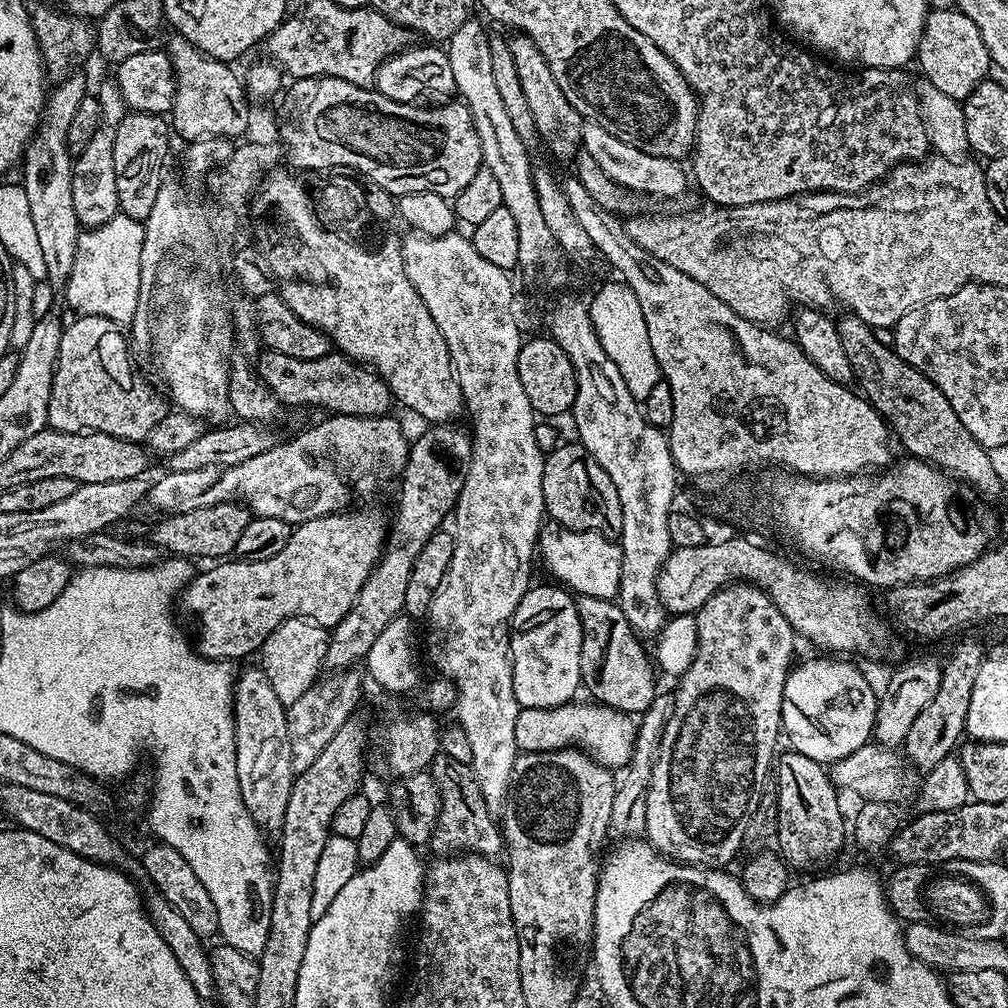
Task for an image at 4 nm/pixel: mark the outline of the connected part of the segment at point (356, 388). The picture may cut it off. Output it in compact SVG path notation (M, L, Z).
M271 350L261 353L254 369L281 405L304 408L309 404L338 416L387 416L393 411L394 397L382 377L335 350L328 351L322 358L290 358L290 354Z

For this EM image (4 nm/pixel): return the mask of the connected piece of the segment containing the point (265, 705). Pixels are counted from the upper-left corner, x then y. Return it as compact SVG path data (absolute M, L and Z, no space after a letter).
M253 666L237 675L233 692L235 762L242 802L265 834L279 833L286 818L295 772L291 761L287 707L279 701L263 668Z

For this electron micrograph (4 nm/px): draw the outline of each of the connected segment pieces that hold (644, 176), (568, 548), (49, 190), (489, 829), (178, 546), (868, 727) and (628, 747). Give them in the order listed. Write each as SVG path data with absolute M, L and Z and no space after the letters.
M585 123L583 130L583 151L589 152L594 158L594 162L598 162L598 166L602 166L604 173L614 182L618 182L618 186L628 188L637 194L645 192L648 196L680 196L684 192L684 187L690 184L685 169L683 172L677 161L646 154L642 150L622 142L622 138L614 138L614 134L607 132L600 124Z
M548 522L540 529L538 556L567 589L581 596L612 600L619 595L621 548L611 537L594 531L574 531L561 524Z
M73 74L55 85L57 88L47 93L44 102L44 115L32 140L22 157L24 180L22 187L26 202L30 202L30 214L34 218L34 227L38 234L38 243L42 245L42 254L46 258L48 271L47 283L56 290L63 289L74 262L76 243L82 231L82 225L74 214L74 194L72 193L73 153L68 147L70 126L74 122L74 113L78 110L82 98L89 95L90 88L79 74Z
M438 754L432 760L430 771L440 791L440 817L436 823L436 829L432 832L430 848L433 848L436 854L475 854L489 858L499 857L499 852L501 855L505 847L502 829L497 817L491 816L486 810L486 802L482 798L482 790L478 790L478 782L472 773L471 764L463 764L449 756Z
M227 500L226 502L218 502L212 506L202 506L201 508L185 507L185 512L181 510L173 511L165 520L160 520L152 528L152 536L150 535L151 543L165 553L171 554L176 558L197 558L208 560L204 562L216 562L221 558L228 558L233 555L238 546L238 538L242 538L242 530L246 530L250 513L243 503L235 500Z
M828 658L832 660L808 660L805 664L797 663L795 667L791 669L784 683L784 697L782 698L782 718L780 719L782 725L783 735L788 736L791 751L800 752L802 755L813 759L818 764L825 766L831 766L836 761L846 758L846 754L854 754L854 750L858 750L858 746L869 743L873 739L874 729L876 726L876 705L878 703L878 692L877 689L872 689L872 684L855 668L852 664L847 664L847 659L844 658Z
M572 700L560 707L521 709L515 723L517 751L546 752L573 746L585 751L604 768L622 770L633 756L637 721L629 713L616 711L605 704L578 701Z

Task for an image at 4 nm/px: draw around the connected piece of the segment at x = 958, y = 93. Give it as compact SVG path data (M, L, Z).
M955 7L946 10L932 8L924 19L924 29L916 47L915 63L920 63L924 71L923 79L927 83L938 86L942 94L950 94L950 98L961 102L966 99L989 75L988 68L993 67L990 54L986 50L986 42L982 42L982 34L978 34L978 26L966 18Z

